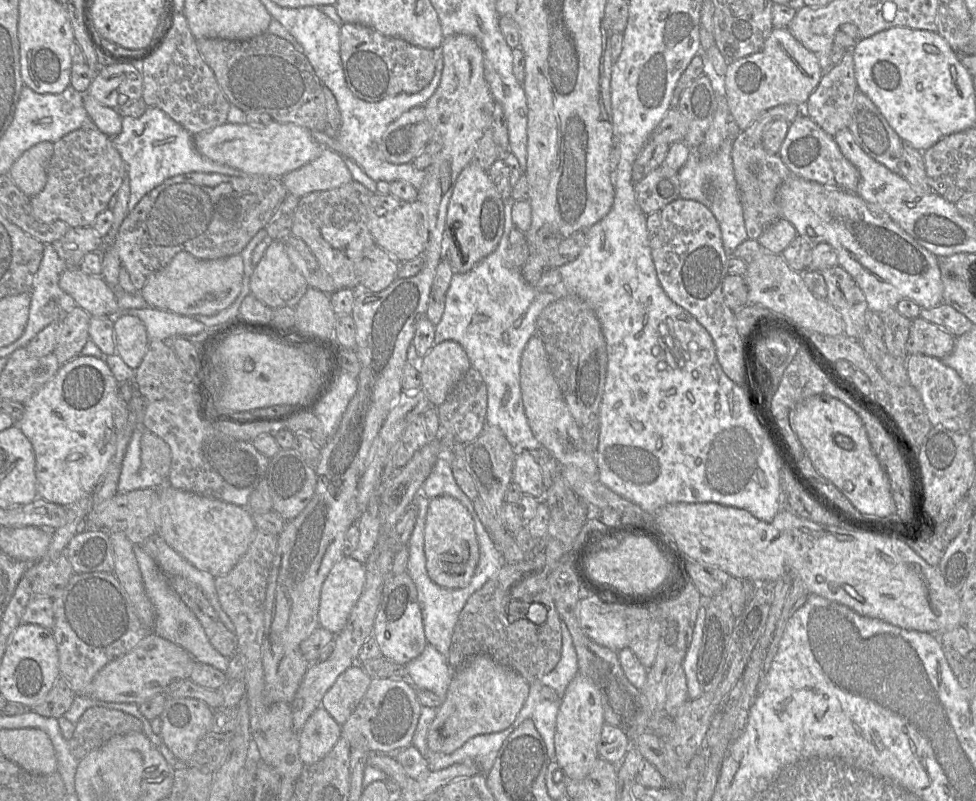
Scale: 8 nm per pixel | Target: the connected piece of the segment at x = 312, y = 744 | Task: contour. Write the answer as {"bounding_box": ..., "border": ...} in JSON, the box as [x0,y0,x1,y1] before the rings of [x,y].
{"bounding_box":[299,707,341,764],"border":[[[318,707],[299,732],[299,757],[303,764],[323,759],[341,737],[341,725],[322,707]]]}

